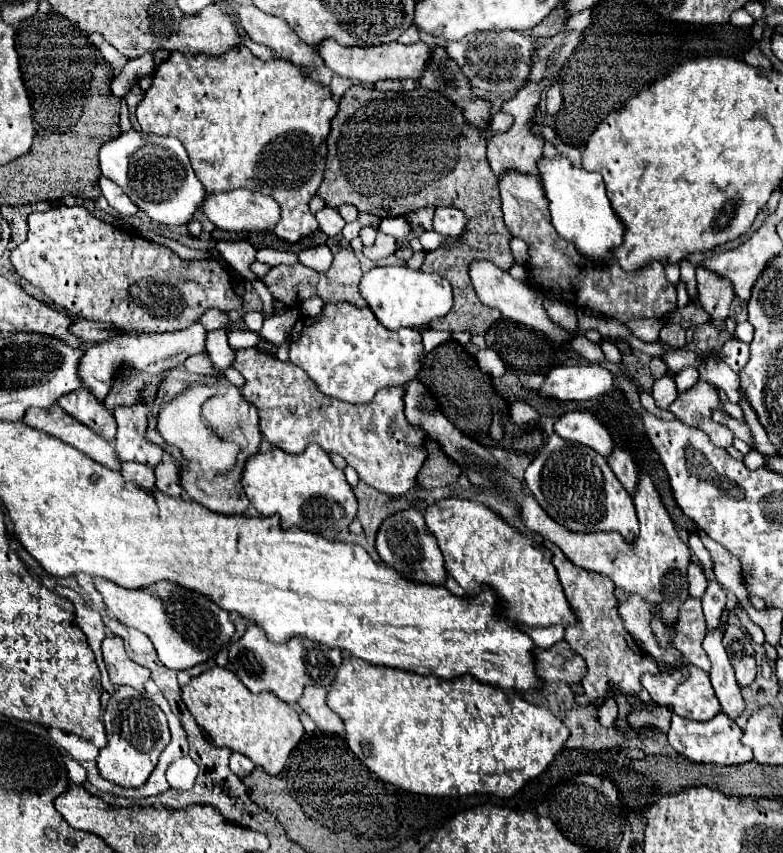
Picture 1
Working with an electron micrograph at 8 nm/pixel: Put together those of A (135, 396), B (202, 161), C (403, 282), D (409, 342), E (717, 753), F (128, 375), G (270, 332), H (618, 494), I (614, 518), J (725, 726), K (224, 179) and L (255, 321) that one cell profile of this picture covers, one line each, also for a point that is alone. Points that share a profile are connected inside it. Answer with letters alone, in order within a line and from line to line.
A F
B K
C
D
E J
G
H I
L

